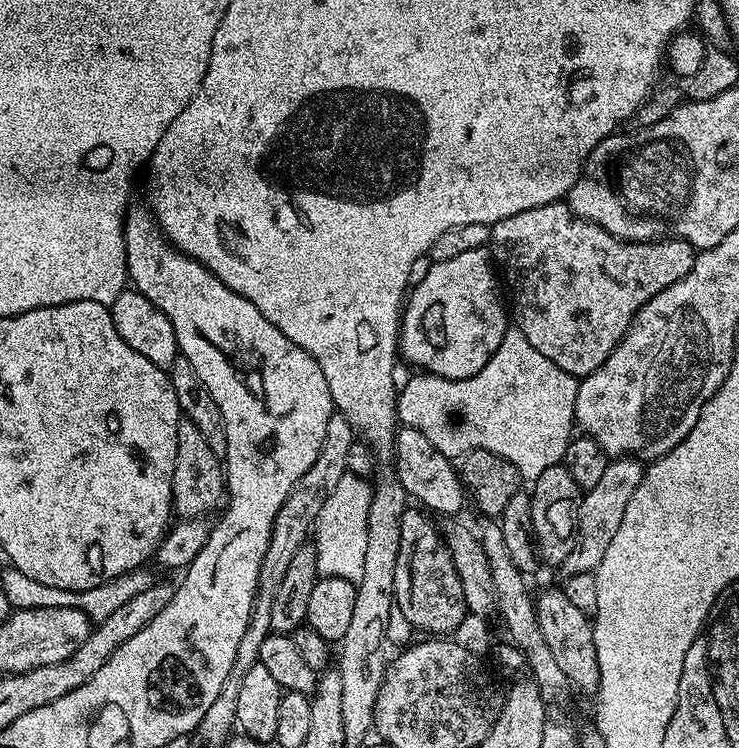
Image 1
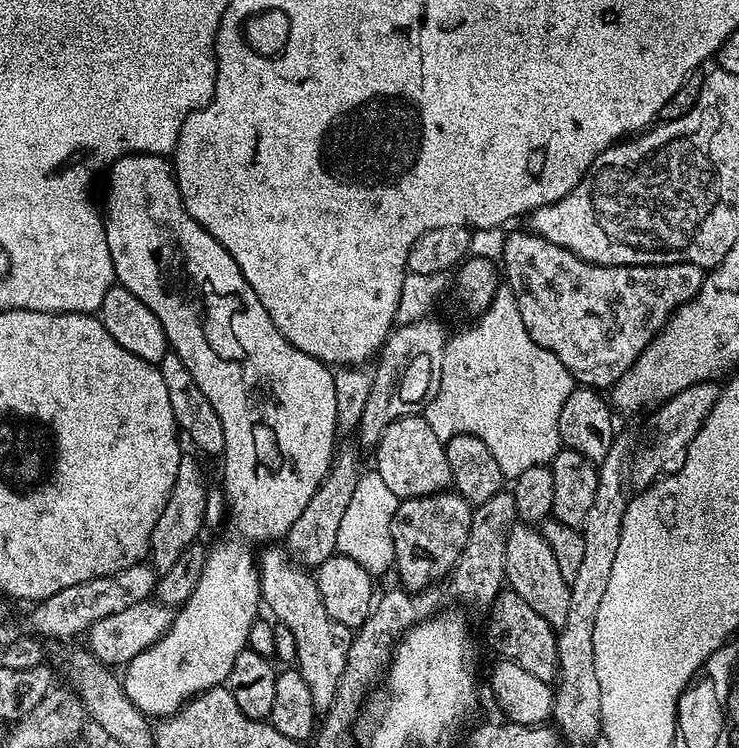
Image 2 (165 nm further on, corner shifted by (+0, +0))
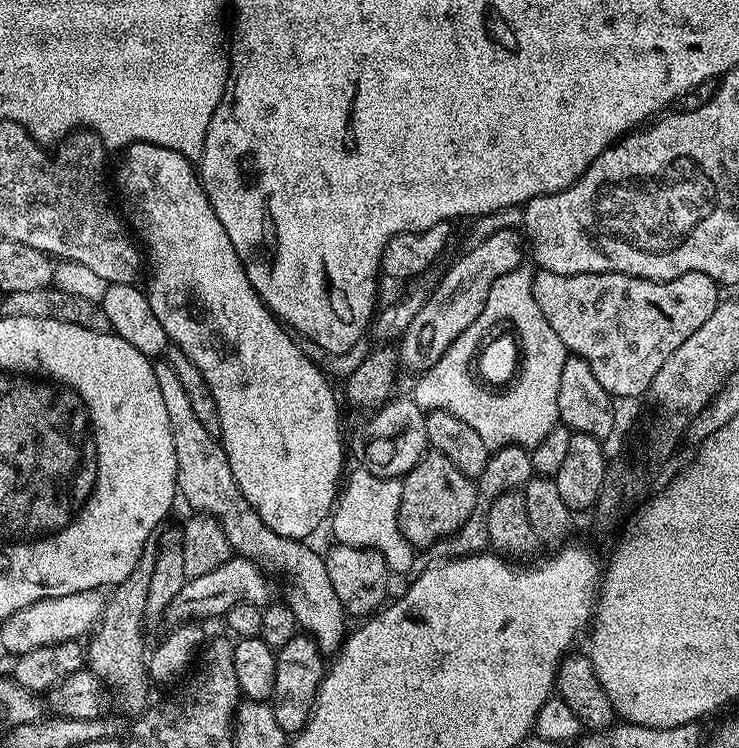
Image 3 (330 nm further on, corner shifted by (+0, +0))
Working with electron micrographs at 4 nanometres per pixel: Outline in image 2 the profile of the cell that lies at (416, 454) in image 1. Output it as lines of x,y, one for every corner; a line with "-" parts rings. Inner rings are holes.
409,414
390,422
382,434
382,438
376,443
374,455
376,455
376,464
374,470
386,482
386,487
396,495
397,501
409,500
418,496
429,496
435,492
445,491
451,485
452,475
450,474
450,462
446,462
445,441
430,430
430,422
424,420
423,415

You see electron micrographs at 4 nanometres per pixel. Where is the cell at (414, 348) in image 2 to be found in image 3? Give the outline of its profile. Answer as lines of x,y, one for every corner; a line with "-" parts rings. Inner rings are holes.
506,228
501,232
485,236
465,256
460,256
448,268
448,273
436,284
436,289
428,292
428,300
418,310
414,322
398,341
398,360
404,364
413,374
419,374
430,370
442,354
458,337
478,314
482,314
482,306
486,306
486,298
490,298
490,286
502,274
510,274
510,270
521,267
520,244
521,233
512,228

